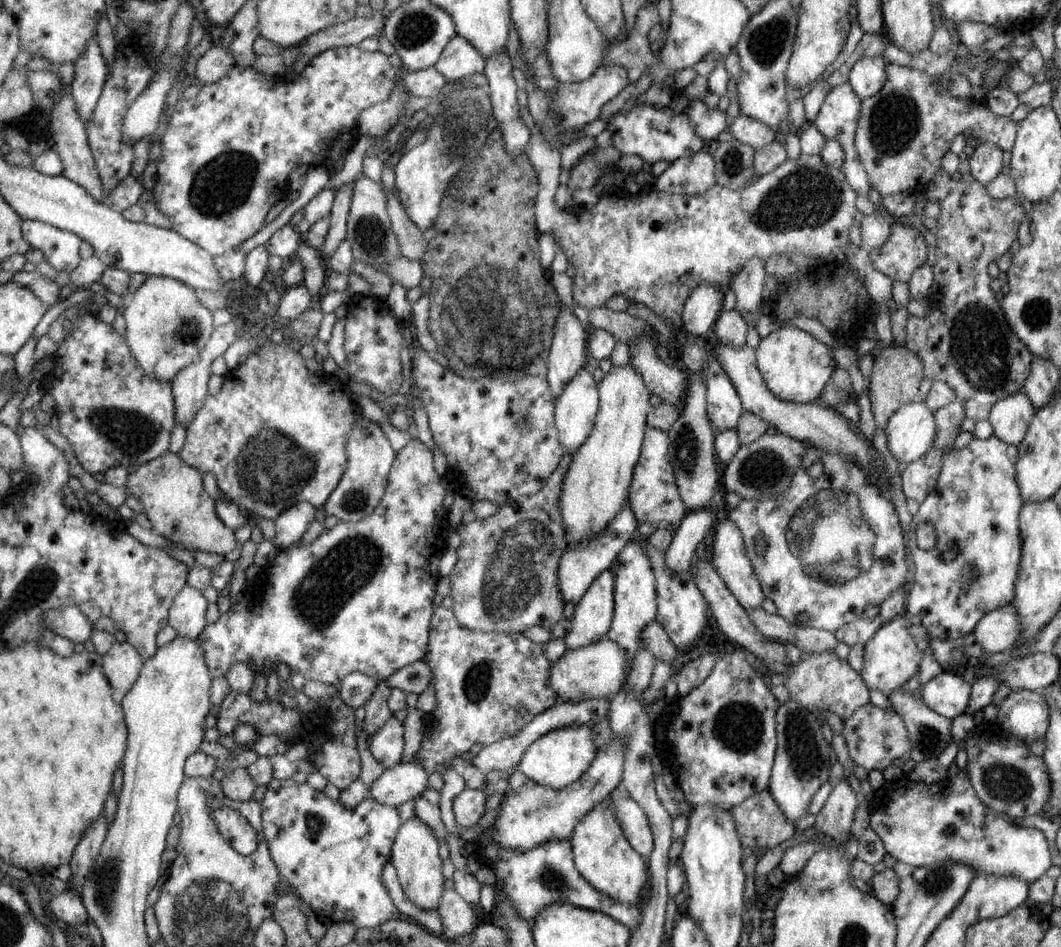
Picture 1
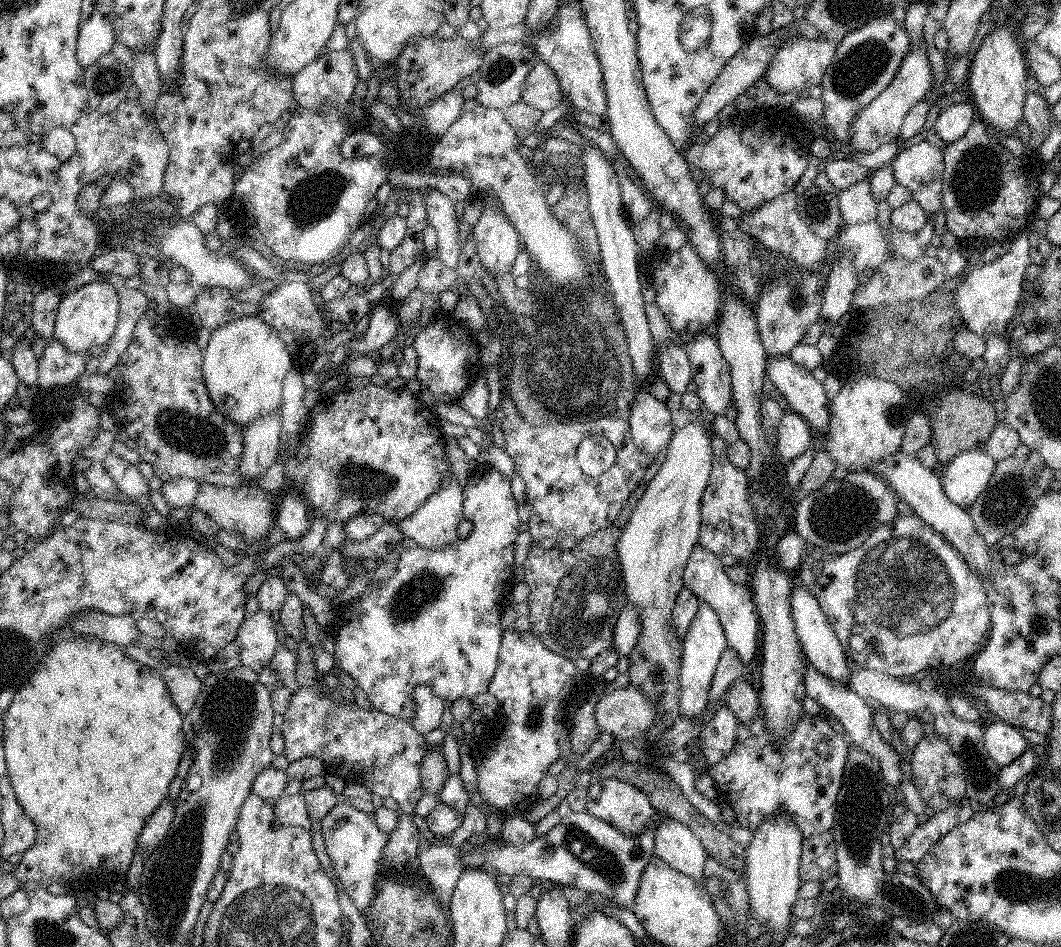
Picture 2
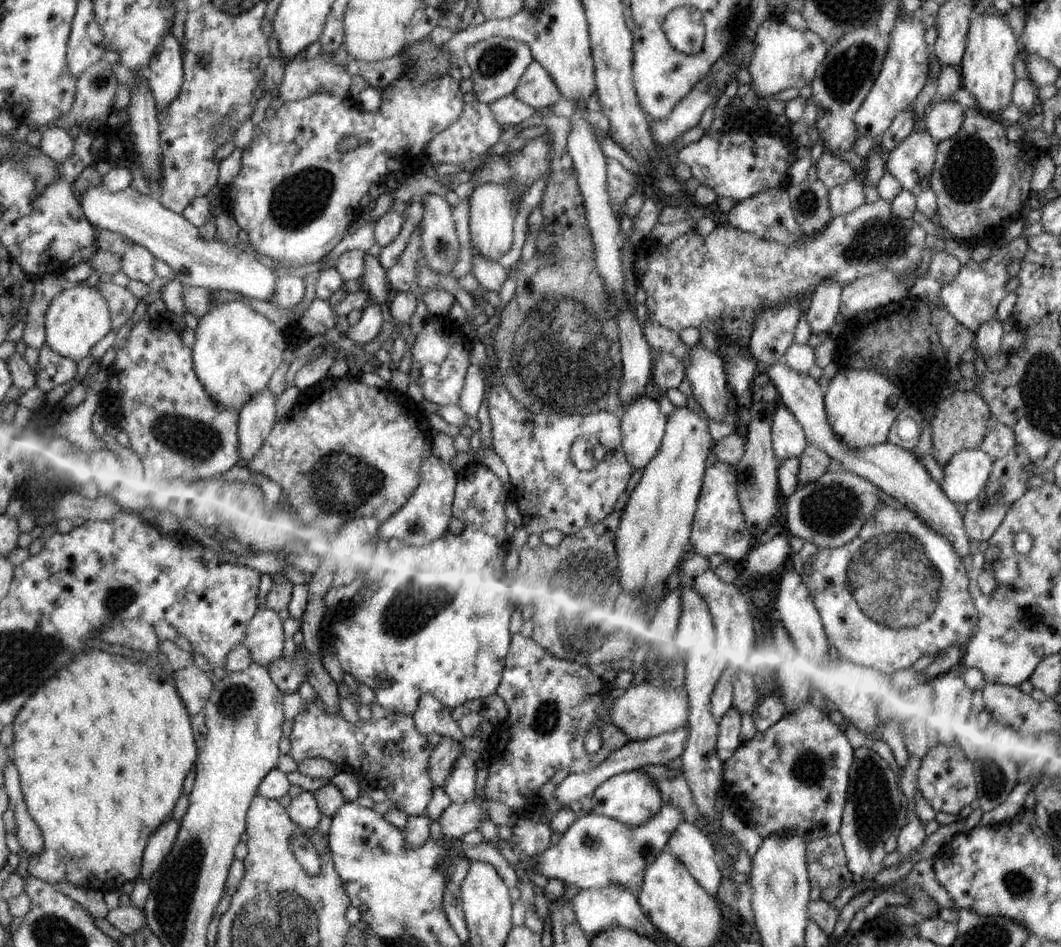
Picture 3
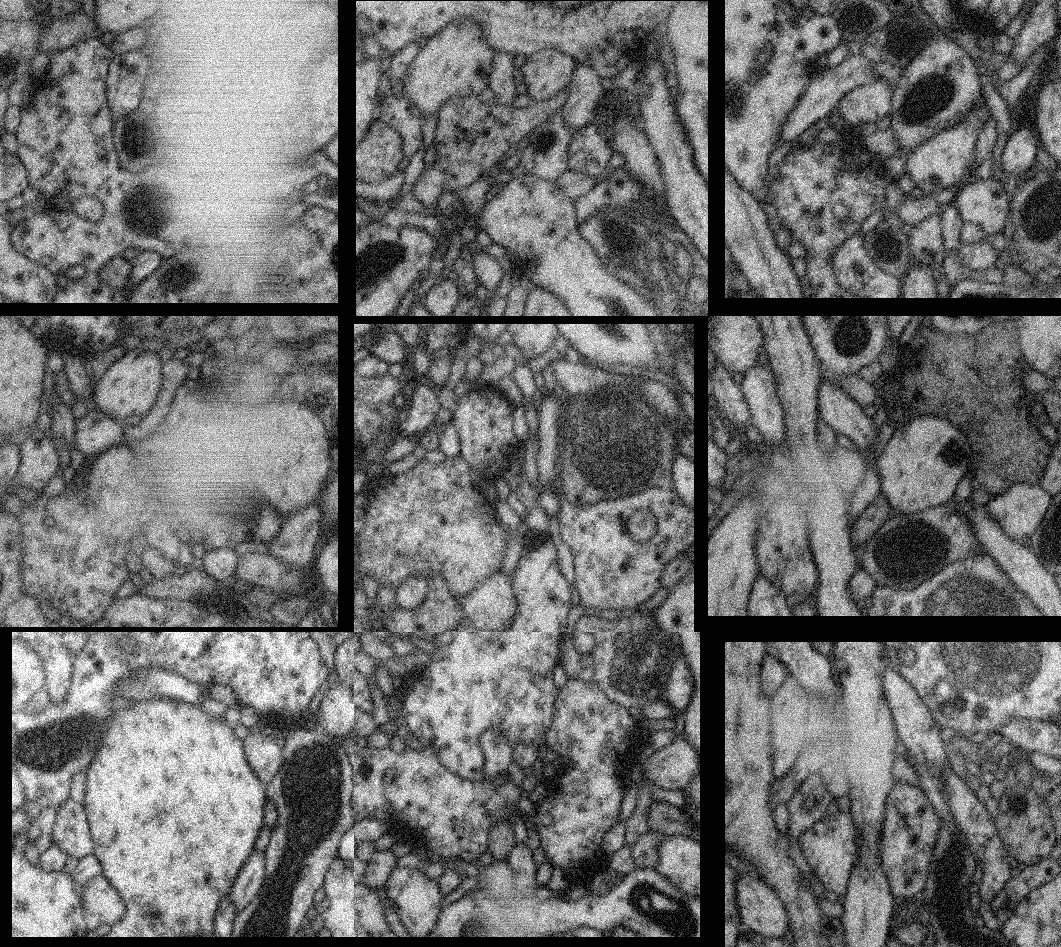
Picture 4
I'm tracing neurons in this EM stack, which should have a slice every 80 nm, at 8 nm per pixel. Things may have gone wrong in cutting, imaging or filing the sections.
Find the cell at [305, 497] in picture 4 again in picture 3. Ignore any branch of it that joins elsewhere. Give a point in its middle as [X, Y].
[239, 351]

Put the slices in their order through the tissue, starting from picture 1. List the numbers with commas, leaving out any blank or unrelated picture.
1, 3, 2, 4

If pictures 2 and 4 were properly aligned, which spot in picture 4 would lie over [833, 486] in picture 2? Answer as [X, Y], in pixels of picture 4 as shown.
[895, 522]

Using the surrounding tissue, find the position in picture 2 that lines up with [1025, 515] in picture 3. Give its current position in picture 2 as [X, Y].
[1034, 518]

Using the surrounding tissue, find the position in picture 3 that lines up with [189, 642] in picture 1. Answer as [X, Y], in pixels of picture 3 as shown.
[264, 663]

